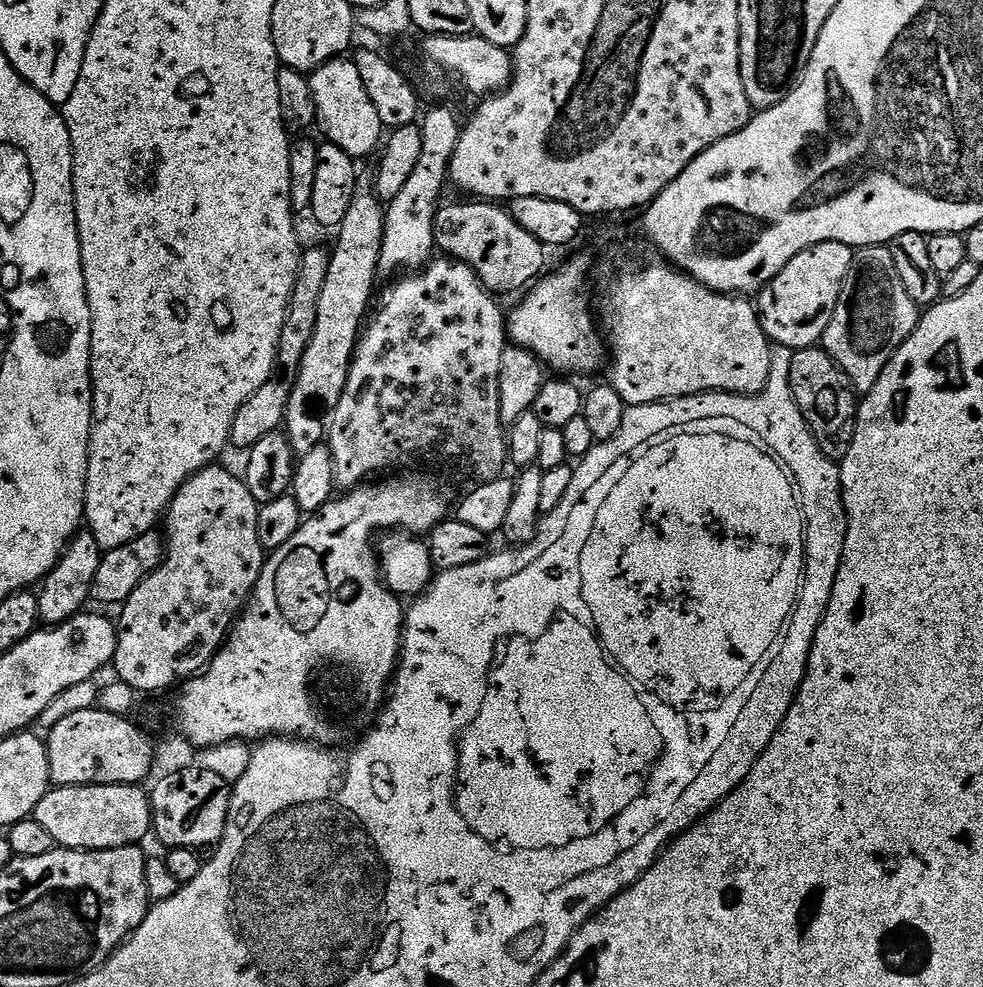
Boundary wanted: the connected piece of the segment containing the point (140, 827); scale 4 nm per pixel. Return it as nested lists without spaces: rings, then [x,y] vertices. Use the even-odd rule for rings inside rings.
[[[91,784],[77,788],[53,787],[42,798],[42,802],[38,802],[34,819],[42,826],[46,826],[50,838],[54,838],[56,845],[61,848],[83,848],[85,852],[97,852],[98,850],[131,847],[141,843],[140,840],[151,833],[151,797],[141,785],[134,784],[119,784],[118,786]]]

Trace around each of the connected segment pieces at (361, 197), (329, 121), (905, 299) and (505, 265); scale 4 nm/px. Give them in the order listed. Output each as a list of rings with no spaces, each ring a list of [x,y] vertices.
[[[357,183],[350,210],[335,233],[336,249],[331,249],[326,282],[322,282],[322,290],[318,294],[314,338],[310,338],[310,346],[306,346],[306,354],[302,354],[302,366],[292,381],[290,402],[282,425],[288,444],[297,457],[310,454],[314,446],[325,443],[328,415],[334,406],[338,406],[342,390],[346,390],[352,355],[356,352],[356,344],[377,291],[385,211],[385,205],[377,198],[373,185]]]
[[[337,58],[315,68],[308,76],[308,85],[316,107],[315,127],[320,128],[327,143],[346,150],[354,158],[368,156],[381,147],[386,129],[382,118],[378,118],[378,110],[374,110],[374,102],[370,102],[370,94],[366,94],[366,86],[362,86],[355,59]]]
[[[891,247],[862,248],[853,255],[850,270],[842,282],[838,306],[834,306],[830,326],[824,331],[822,347],[838,362],[857,393],[863,394],[878,382],[890,358],[916,329],[921,315],[921,309],[906,294],[902,278],[898,278]]]
[[[496,202],[464,203],[468,204],[445,203],[437,208],[434,222],[437,249],[445,257],[470,266],[482,286],[493,294],[527,289],[545,271],[545,245],[540,244],[534,234],[522,230],[507,207]]]

